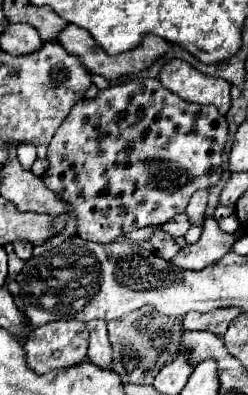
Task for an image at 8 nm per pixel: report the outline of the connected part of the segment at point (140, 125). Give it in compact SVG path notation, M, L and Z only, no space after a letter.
M134 78L124 84L116 84L106 90L98 90L98 96L94 100L84 98L84 100L80 100L80 104L76 104L72 108L72 112L64 118L64 122L56 130L52 142L48 144L48 156L46 156L48 168L42 174L42 180L44 180L46 188L50 188L56 196L60 196L60 200L64 200L68 204L70 216L76 220L80 238L110 244L136 228L144 228L144 226L152 226L152 224L166 224L168 220L172 220L172 216L184 212L190 196L198 188L212 188L218 182L220 172L222 172L222 148L226 144L226 136L228 136L226 118L220 116L220 112L216 112L216 106L208 104L208 106L200 108L200 104L188 104L186 100L180 100L180 96L172 96L172 92L168 92L156 78Z

